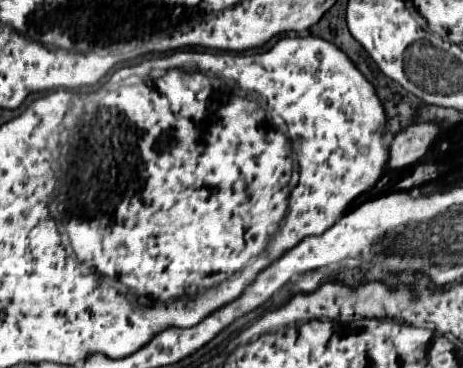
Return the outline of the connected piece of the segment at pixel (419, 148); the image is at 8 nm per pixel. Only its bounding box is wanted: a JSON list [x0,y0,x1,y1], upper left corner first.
[386,124,440,170]

